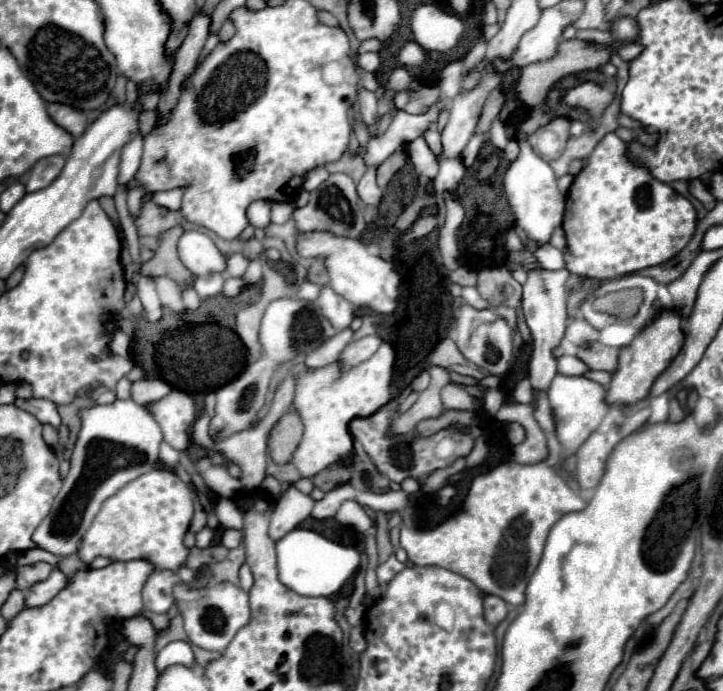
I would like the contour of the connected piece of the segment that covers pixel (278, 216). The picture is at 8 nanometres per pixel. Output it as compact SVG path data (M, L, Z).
M274 202L272 204L272 220L274 220L274 224L284 224L286 220L290 220L292 218L292 212L294 212L294 206L292 204L278 204L278 202Z

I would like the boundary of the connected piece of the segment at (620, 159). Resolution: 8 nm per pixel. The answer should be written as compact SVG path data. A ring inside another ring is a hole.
M608 134L592 150L590 164L574 178L574 184L566 196L562 228L566 230L566 268L584 278L610 280L624 274L634 274L676 256L696 232L696 210L682 194L656 180L644 164L630 160L628 144L624 140L616 134Z

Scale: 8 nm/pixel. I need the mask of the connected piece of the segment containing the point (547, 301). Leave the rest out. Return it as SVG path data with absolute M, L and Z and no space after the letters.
M562 268L556 272L546 270L544 274L548 274L548 294L544 294L544 290L540 290L540 278L532 278L532 274L528 274L528 282L524 284L524 290L522 290L522 312L524 312L526 322L534 336L534 344L532 344L534 352L532 352L532 360L530 360L530 382L532 382L534 392L548 390L550 382L558 374L554 348L562 342L562 338L566 334L566 326L568 326L564 284L566 284L570 272L566 268Z

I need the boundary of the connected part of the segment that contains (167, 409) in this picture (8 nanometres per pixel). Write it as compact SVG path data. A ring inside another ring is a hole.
M174 390L168 396L146 404L148 412L156 418L164 432L164 440L176 448L176 450L186 450L188 448L188 428L196 420L196 404L194 400L180 392Z

